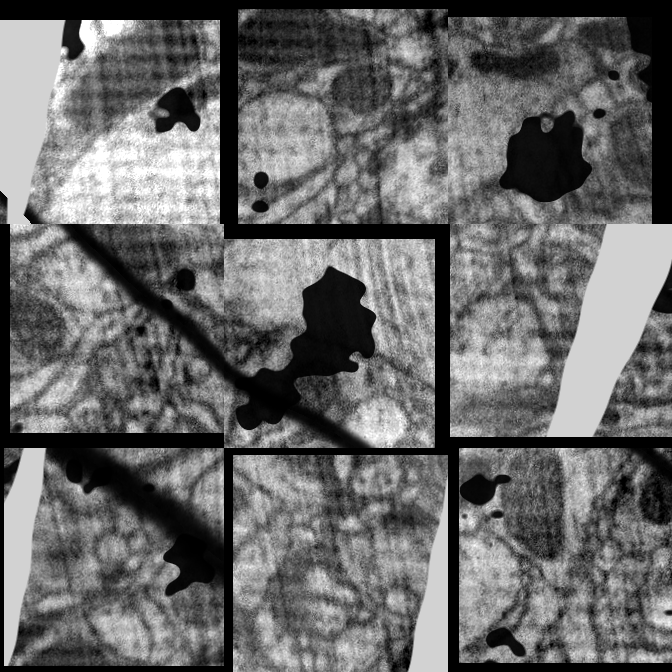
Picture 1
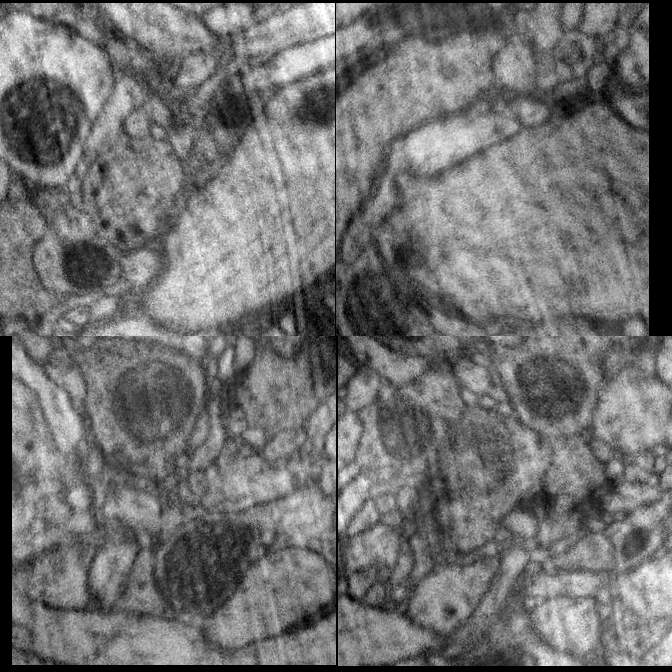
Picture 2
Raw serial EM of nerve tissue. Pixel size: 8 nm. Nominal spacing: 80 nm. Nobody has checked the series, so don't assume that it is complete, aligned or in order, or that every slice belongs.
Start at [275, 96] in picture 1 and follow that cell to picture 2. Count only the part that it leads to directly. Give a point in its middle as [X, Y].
[291, 584]

